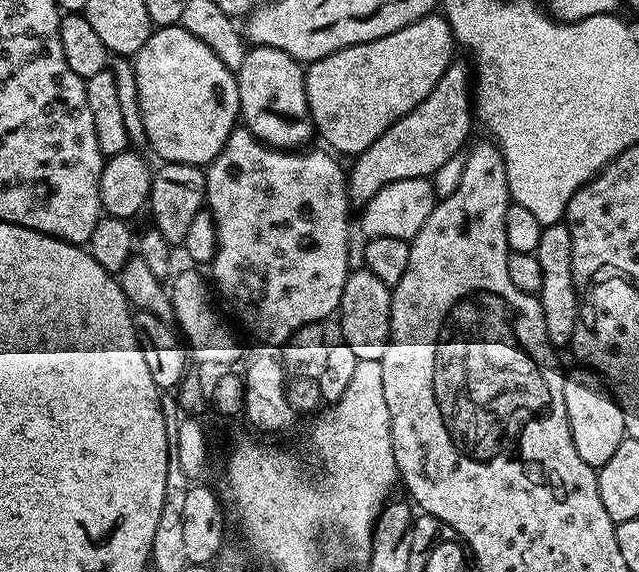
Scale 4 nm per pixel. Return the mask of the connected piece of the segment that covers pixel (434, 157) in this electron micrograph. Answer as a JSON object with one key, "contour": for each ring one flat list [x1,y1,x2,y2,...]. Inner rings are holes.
{"contour":[[452,61,441,80,437,80,433,92,429,92,429,96,425,96,417,108,403,114,401,120,377,136,377,140,373,140,365,152,354,155,352,162,355,163,351,170,349,166,346,175,347,196,356,207,366,206,373,196,377,196,377,192,381,192,381,188,385,188,385,184,393,184,397,180,431,178,437,168,445,164,445,160,453,160,468,145,471,122,473,126,473,74,468,63,463,62]]}

